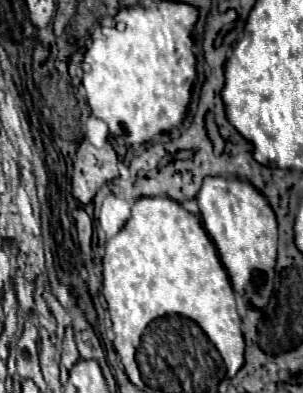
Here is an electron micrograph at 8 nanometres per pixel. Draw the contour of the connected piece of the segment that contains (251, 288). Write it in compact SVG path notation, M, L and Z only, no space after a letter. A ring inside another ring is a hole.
M209 176L203 180L197 204L203 226L217 246L233 290L263 310L271 300L277 260L277 222L265 196L239 178L227 180L221 176Z

